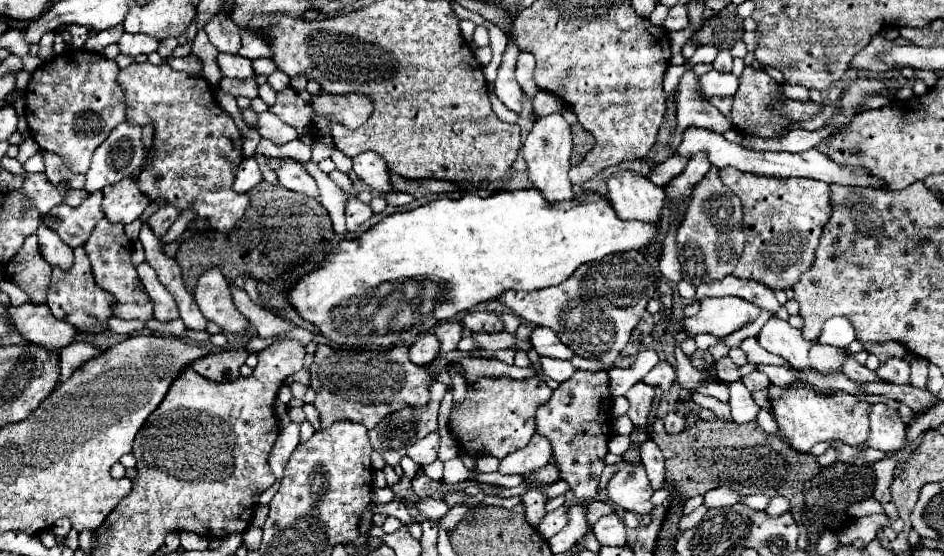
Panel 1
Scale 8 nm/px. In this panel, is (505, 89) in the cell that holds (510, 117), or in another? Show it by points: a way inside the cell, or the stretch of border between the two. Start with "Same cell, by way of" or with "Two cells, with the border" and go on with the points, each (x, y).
Two cells, with the border (494, 85), (498, 99), (510, 111), (518, 114)

